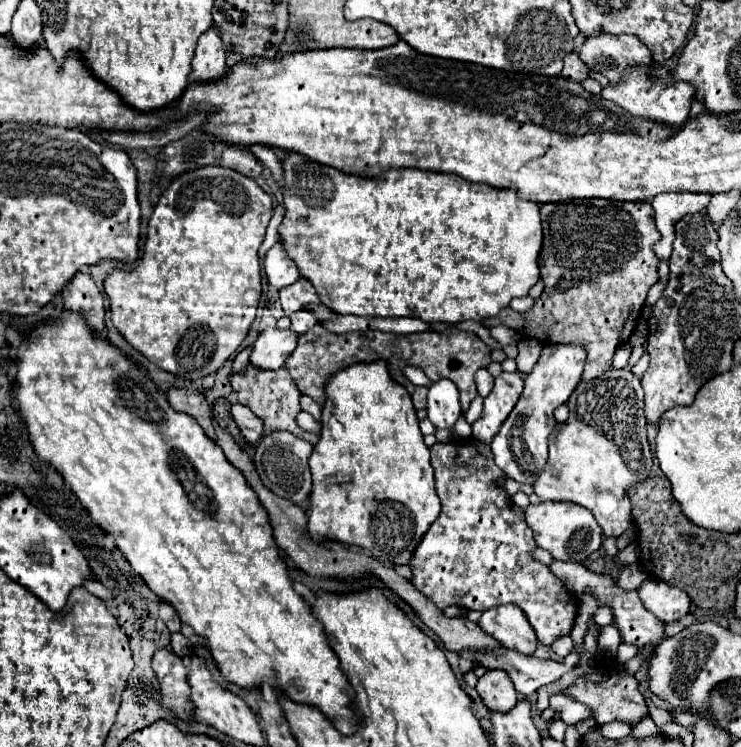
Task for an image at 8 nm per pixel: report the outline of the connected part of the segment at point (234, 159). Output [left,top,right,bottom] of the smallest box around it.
[220,146,262,178]

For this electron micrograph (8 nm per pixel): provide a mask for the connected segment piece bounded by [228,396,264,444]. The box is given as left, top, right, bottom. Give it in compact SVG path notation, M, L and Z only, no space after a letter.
M228 398L230 402L230 414L234 418L234 422L238 424L242 436L250 442L250 444L256 444L260 438L262 438L262 420L258 416L254 416L252 410L248 410L246 406L242 406L236 398Z

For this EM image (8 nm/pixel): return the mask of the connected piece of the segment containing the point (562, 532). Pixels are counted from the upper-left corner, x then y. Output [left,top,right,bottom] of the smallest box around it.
[524,502,602,562]

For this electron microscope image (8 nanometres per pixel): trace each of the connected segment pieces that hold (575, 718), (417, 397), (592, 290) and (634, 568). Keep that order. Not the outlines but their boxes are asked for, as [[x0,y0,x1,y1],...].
[[550,694,592,726],[286,324,490,412],[484,200,660,382],[618,564,646,590]]

